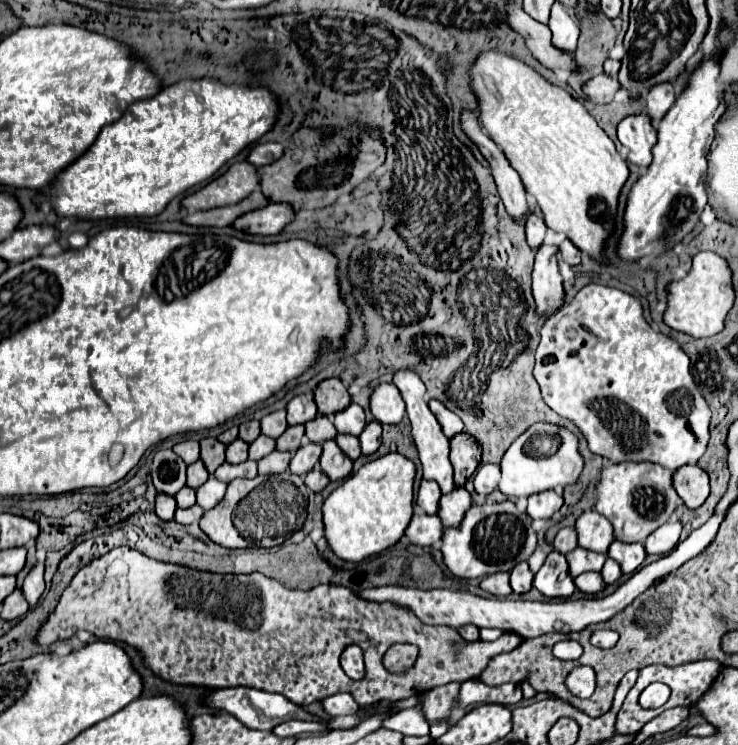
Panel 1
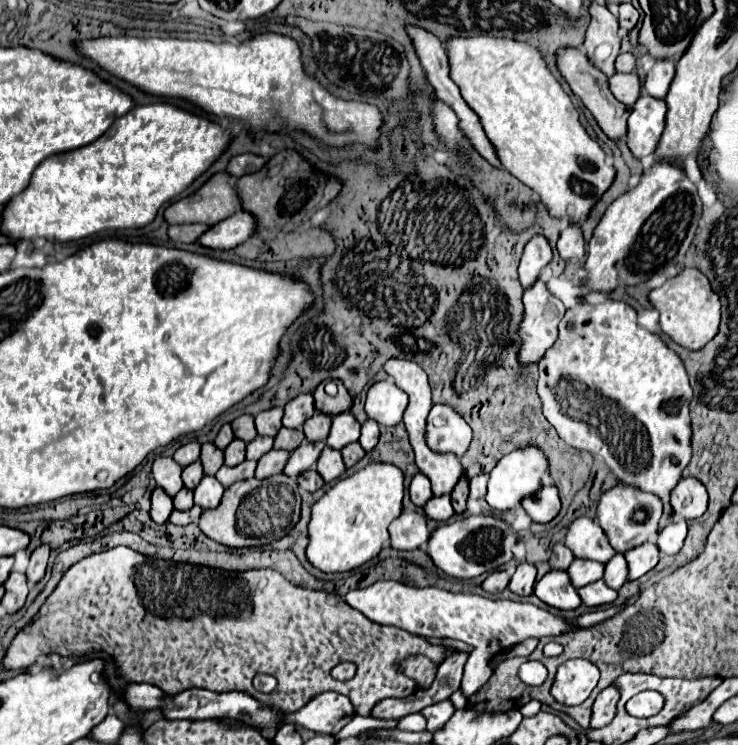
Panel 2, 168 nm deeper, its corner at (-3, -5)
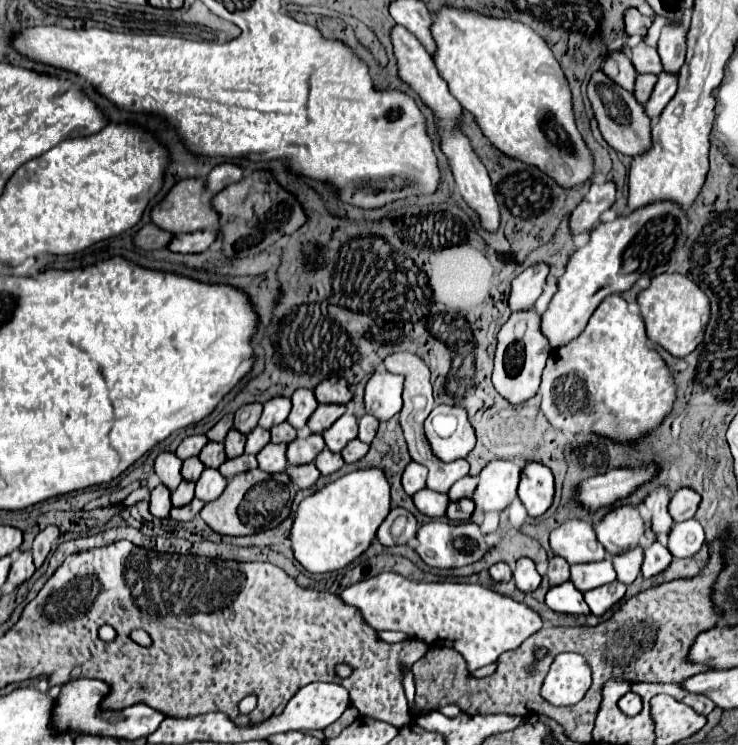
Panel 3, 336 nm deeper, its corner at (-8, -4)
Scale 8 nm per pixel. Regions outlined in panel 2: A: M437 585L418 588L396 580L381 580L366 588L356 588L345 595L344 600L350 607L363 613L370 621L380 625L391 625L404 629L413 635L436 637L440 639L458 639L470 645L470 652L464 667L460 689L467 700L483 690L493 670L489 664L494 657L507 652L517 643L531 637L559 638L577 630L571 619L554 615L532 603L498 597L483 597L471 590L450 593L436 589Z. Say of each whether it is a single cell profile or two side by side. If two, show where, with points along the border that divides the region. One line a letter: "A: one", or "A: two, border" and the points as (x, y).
A: one

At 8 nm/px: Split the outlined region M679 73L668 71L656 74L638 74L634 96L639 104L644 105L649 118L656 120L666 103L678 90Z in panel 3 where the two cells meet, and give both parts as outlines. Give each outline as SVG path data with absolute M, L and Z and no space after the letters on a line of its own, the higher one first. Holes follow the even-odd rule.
M664 71L658 75L651 97L644 105L645 113L650 119L656 120L665 108L666 103L669 103L669 100L677 93L678 79L680 79L679 73Z
M638 74L636 78L636 89L634 89L634 96L637 102L641 105L647 104L654 86L657 82L658 75L656 74Z

